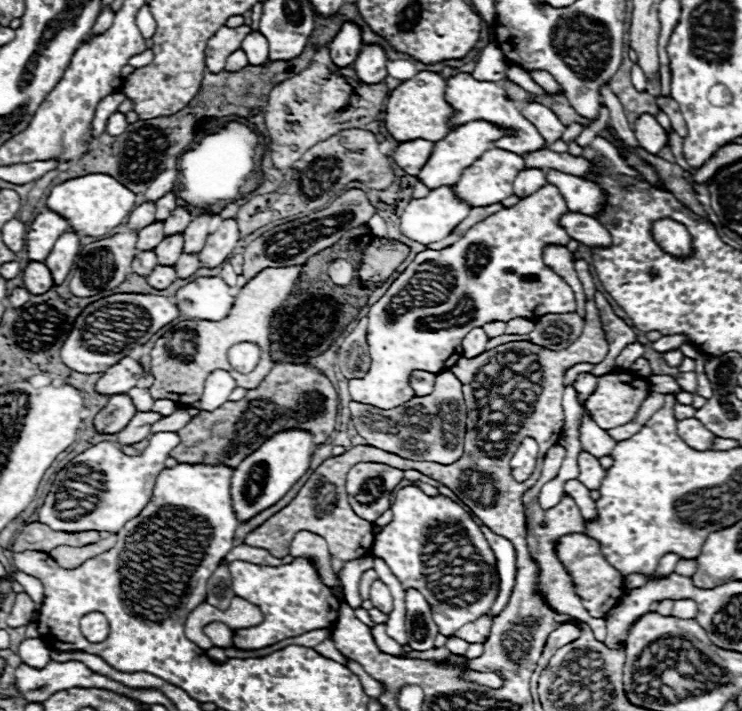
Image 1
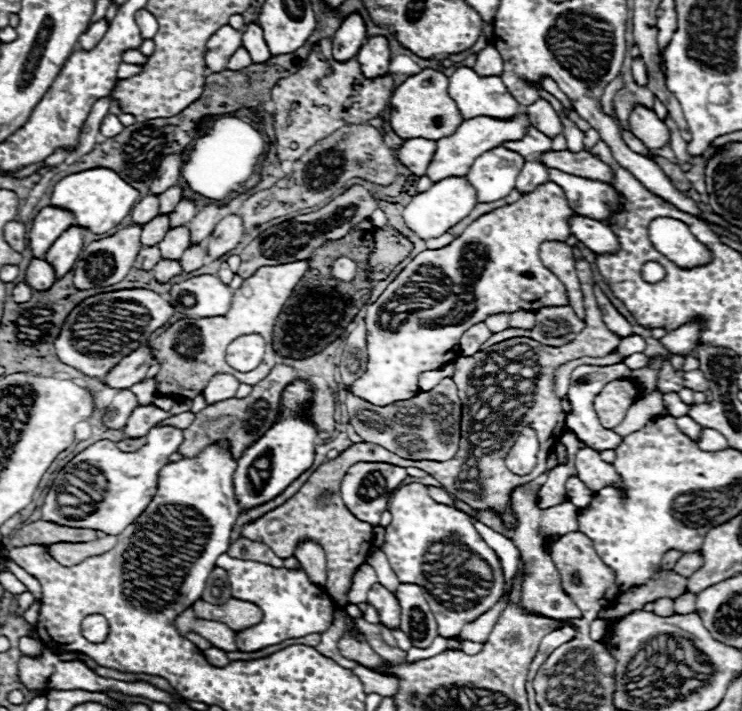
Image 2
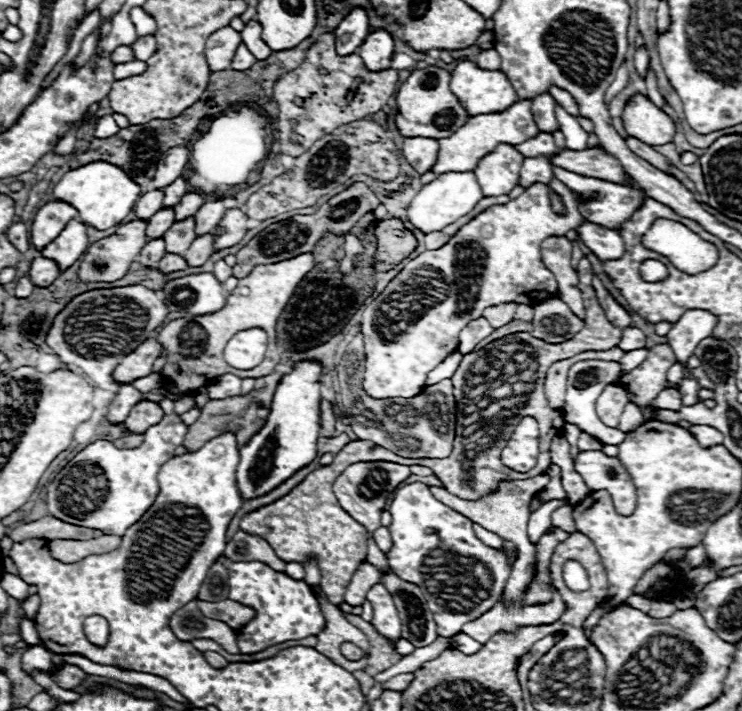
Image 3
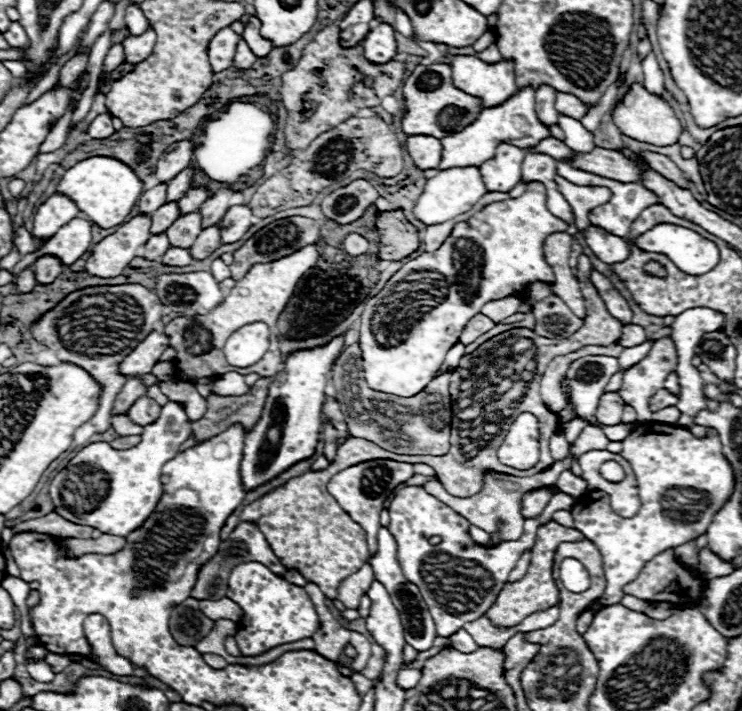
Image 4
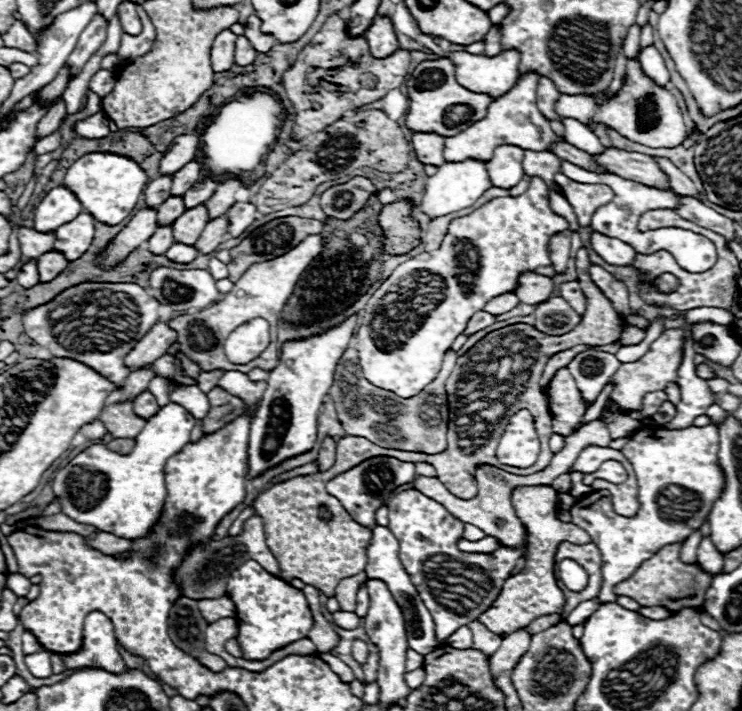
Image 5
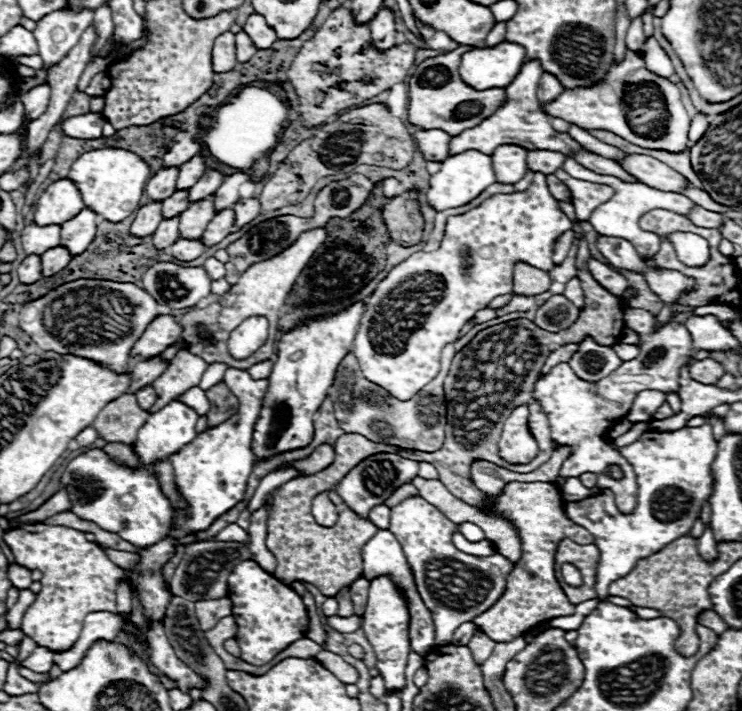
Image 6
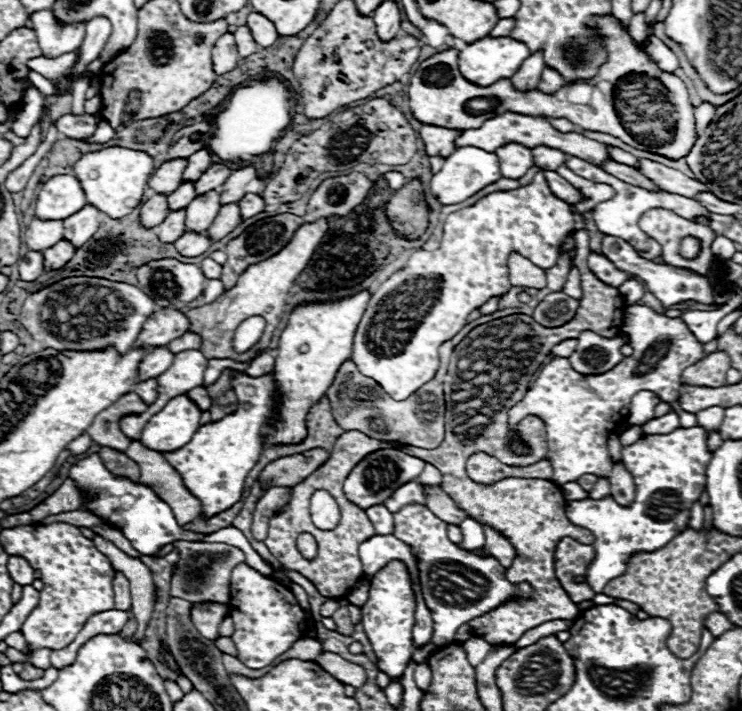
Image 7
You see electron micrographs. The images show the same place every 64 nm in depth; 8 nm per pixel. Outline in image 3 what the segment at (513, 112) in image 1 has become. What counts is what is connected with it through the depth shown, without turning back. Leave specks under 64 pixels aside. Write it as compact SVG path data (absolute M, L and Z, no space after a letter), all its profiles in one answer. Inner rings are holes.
M460 60L450 76L450 90L460 98L460 102L466 106L470 116L476 116L480 112L498 112L512 106L518 96L508 80L508 76L502 70L484 70L472 60ZM538 134L536 138L516 146L520 152L524 152L524 156L552 156L552 152L562 152L556 144L552 134Z

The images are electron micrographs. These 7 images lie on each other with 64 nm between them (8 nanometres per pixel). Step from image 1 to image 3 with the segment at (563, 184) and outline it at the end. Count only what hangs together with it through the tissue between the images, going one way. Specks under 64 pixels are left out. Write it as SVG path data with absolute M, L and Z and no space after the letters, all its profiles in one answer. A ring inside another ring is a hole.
M554 166L554 176L558 180L562 180L566 186L570 186L572 190L576 192L600 192L600 200L590 200L588 204L582 204L580 206L580 212L582 216L588 220L588 222L594 222L594 224L602 224L604 228L610 228L610 230L620 230L620 226L640 208L640 204L644 202L644 194L632 186L626 186L626 184L616 184L616 182L608 182L608 180L596 180L592 176L580 176L576 172L568 172L560 166Z

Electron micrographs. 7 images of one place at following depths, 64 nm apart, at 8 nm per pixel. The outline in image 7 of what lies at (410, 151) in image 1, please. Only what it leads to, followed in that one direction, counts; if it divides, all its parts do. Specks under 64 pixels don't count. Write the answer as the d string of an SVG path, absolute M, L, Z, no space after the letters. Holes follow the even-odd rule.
M424 124L420 128L420 138L426 144L428 156L450 156L456 150L456 136L460 136L460 130L450 130L450 128L440 128L432 124Z

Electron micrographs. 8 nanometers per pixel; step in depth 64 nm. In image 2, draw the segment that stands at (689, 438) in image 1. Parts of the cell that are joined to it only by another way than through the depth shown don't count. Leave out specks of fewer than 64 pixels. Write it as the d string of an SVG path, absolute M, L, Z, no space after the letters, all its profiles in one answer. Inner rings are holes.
M680 416L680 418L676 418L676 426L678 426L684 434L688 434L692 440L696 440L696 442L698 442L700 424L696 424L692 418L688 418L688 416Z

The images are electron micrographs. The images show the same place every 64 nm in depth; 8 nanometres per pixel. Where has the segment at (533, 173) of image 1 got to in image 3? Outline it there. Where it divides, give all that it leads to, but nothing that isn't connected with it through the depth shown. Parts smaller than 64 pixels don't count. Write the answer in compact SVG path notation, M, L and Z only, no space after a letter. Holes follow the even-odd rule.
M538 156L538 158L524 158L524 164L522 164L522 170L520 170L520 180L518 184L528 188L530 184L534 182L544 182L544 184L550 184L552 178L554 178L554 172L552 172L552 164L548 160L548 156Z

